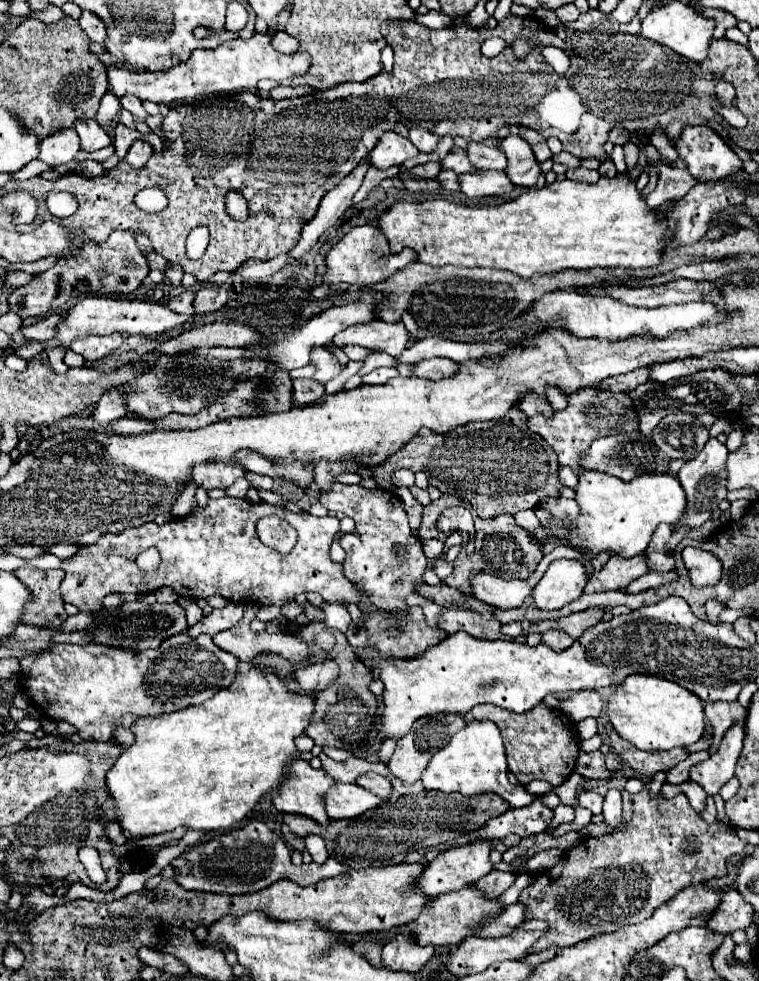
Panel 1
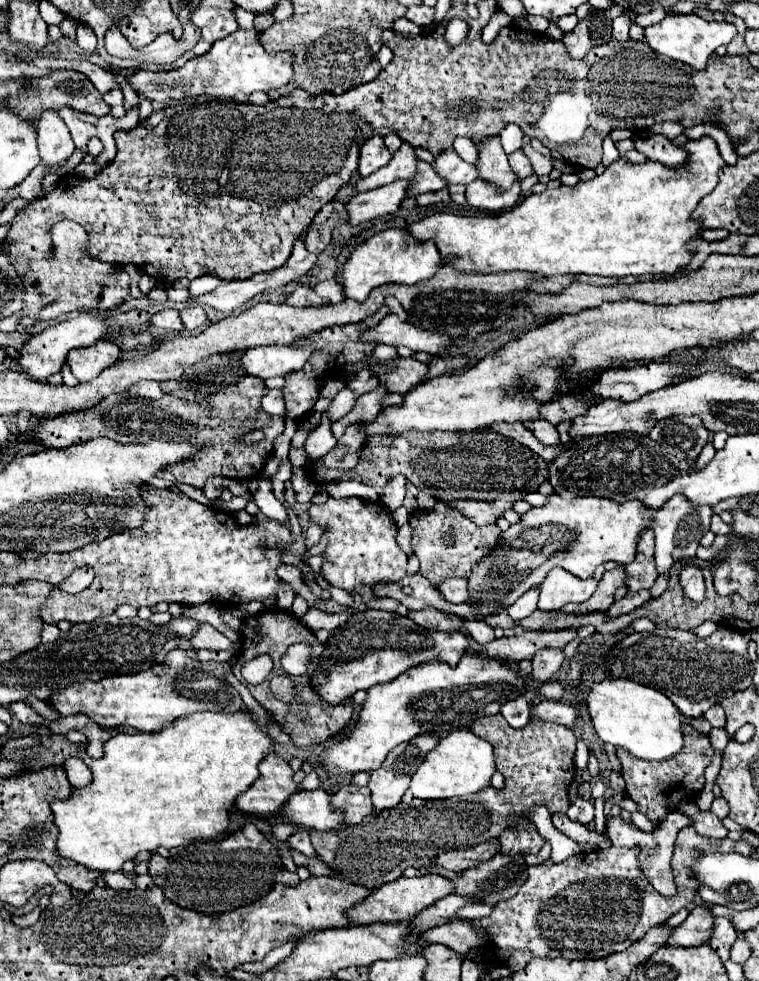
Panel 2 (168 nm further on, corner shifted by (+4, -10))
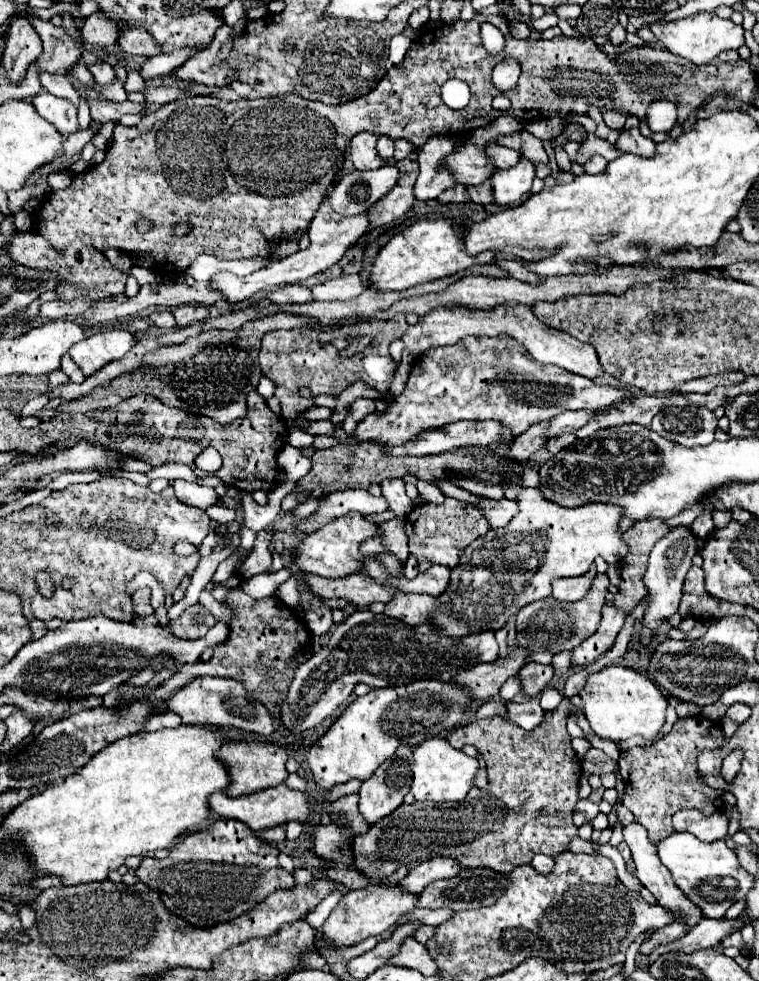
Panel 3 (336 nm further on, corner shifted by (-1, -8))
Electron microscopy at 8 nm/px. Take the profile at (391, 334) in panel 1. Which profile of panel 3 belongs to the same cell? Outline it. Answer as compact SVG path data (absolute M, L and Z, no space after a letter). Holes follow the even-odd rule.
M506 304L506 306L496 306L490 310L436 308L430 314L426 314L424 318L420 318L420 322L416 326L408 326L408 330L402 336L402 342L408 350L408 354L416 358L418 354L424 354L428 348L452 346L454 342L458 342L464 336L472 336L472 334L474 336L498 336L502 332L516 338L520 344L524 344L526 350L530 352L530 356L542 364L556 364L568 372L580 374L590 380L596 380L602 374L602 366L598 362L594 346L580 342L562 330L554 330L554 328L542 324L532 314L530 306L522 306L522 304Z

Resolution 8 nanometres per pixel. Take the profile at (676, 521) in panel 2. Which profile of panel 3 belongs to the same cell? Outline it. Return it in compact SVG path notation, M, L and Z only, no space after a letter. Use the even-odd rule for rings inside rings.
M686 526L674 528L662 540L658 540L658 544L652 548L648 568L642 574L642 582L644 582L644 586L648 590L648 598L650 598L648 608L642 616L642 630L640 630L640 644L642 646L648 646L652 642L652 638L656 636L660 624L664 620L668 620L678 610L680 596L682 596L682 584L684 584L686 572L692 566L694 554L696 554L696 536Z

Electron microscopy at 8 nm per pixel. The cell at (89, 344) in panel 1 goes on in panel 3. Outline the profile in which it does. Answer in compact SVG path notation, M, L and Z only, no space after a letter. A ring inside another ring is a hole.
M108 330L74 344L70 348L70 356L80 366L84 376L92 376L108 362L122 358L132 346L134 336L128 330Z

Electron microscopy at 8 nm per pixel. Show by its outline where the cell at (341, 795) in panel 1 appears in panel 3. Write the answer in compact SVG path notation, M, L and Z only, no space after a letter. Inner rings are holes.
M284 784L274 786L270 790L260 790L258 794L250 794L250 798L230 798L224 792L218 792L218 794L212 794L208 798L208 806L214 814L218 814L222 818L230 818L230 820L240 820L246 826L250 826L250 830L254 830L254 832L274 828L274 826L282 826L290 820L306 822L310 816L310 804L308 804L306 792L290 790Z

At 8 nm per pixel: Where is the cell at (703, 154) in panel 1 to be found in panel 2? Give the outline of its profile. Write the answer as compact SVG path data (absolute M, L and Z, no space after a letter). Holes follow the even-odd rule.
M663 134L639 138L635 142L635 148L639 152L643 152L649 160L665 164L669 168L681 168L685 164L685 160L689 160L689 152L685 152L685 148L677 146L673 140L669 140Z

